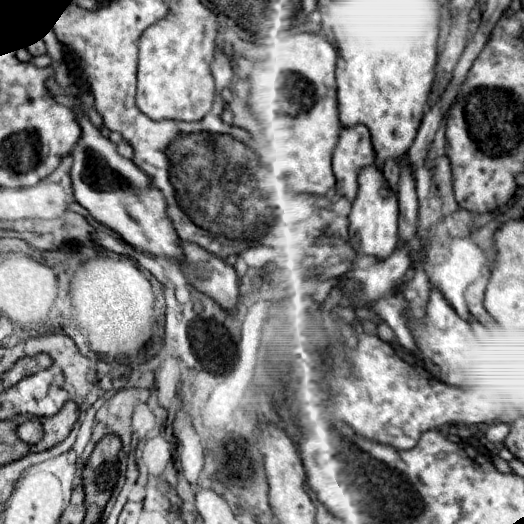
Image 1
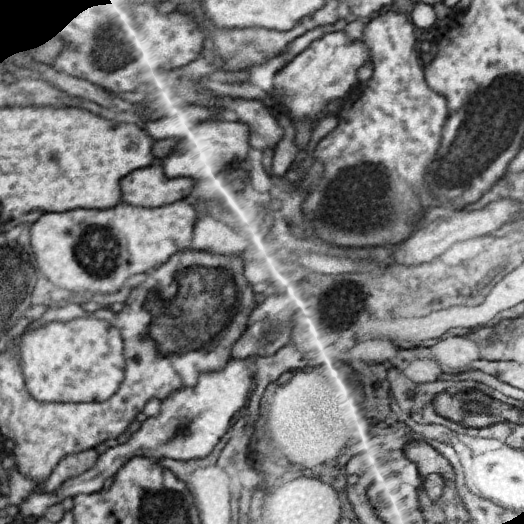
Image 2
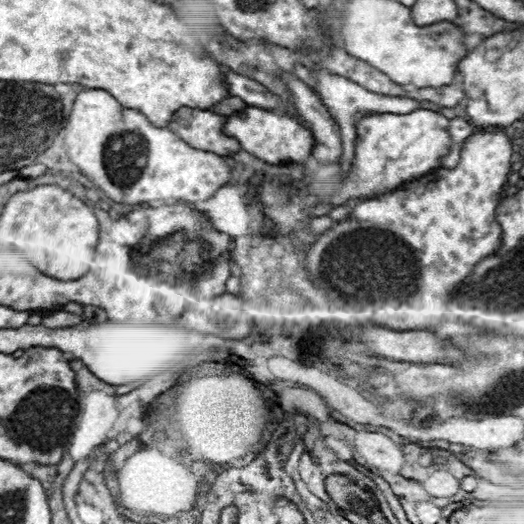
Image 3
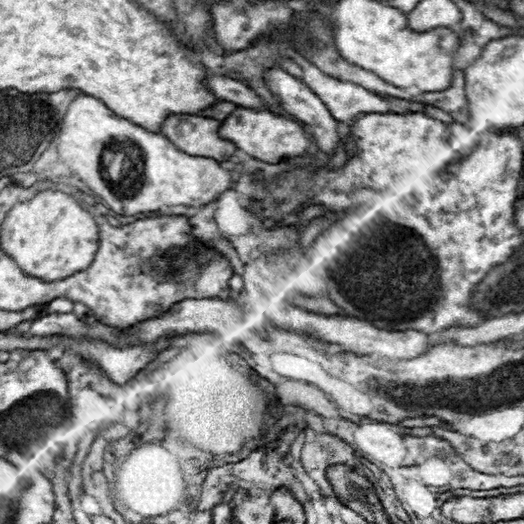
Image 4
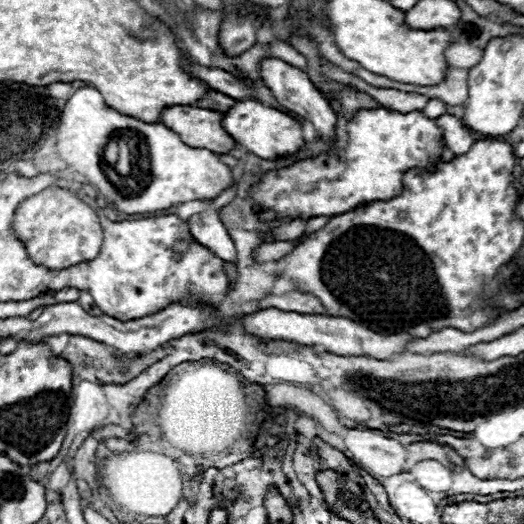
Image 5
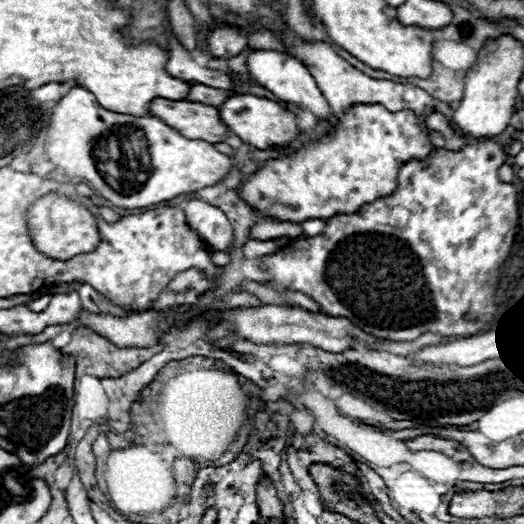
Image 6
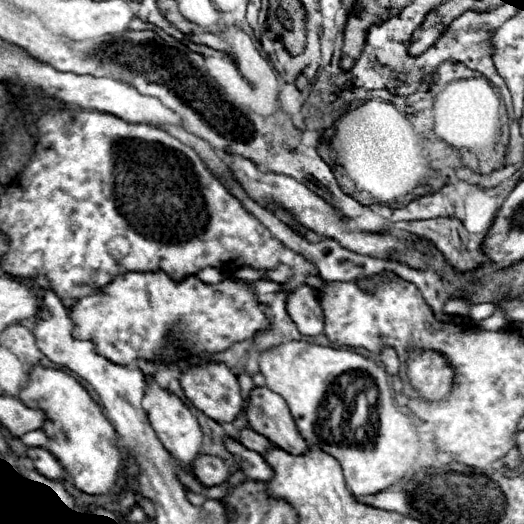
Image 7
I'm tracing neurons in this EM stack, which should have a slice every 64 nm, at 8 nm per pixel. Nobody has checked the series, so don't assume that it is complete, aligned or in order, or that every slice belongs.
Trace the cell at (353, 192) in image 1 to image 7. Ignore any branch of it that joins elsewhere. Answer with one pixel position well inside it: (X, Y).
(269, 414)

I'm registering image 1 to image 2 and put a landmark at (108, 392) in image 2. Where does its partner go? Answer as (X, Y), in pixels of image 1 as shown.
(144, 105)

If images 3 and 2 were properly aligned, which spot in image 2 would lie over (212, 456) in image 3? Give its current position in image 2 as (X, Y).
(326, 457)

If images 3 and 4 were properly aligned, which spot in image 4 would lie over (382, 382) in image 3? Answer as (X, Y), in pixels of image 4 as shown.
(380, 378)

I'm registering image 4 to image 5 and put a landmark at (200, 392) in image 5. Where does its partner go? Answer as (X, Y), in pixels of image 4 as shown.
(207, 384)

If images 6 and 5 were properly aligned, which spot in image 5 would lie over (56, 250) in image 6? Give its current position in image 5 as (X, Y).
(55, 252)

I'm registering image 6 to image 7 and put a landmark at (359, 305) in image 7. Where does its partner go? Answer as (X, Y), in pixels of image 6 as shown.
(157, 254)

